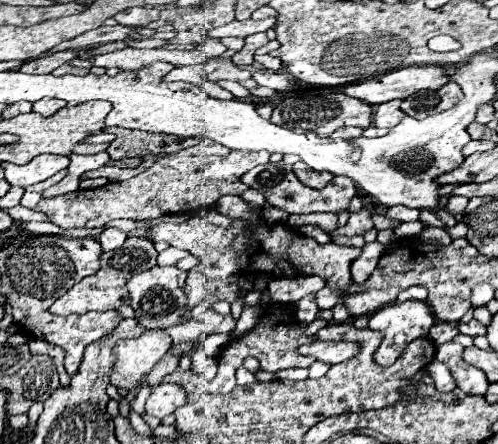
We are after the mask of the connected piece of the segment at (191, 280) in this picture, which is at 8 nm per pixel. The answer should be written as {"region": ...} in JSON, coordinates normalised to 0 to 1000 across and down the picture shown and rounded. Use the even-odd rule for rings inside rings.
{"region":[[[512,471],[508,480],[516,484],[512,498],[468,493],[460,511],[436,511],[412,498],[404,484],[384,484],[376,498],[363,498],[363,502],[323,498],[295,520],[303,543],[335,543],[343,556],[376,561],[400,583],[400,592],[380,610],[371,633],[380,700],[408,678],[420,687],[428,687],[432,678],[472,682],[488,660],[484,651],[488,624],[512,619],[512,615],[536,619],[536,624],[576,624],[576,628],[588,628],[600,619],[641,619],[657,633],[661,651],[681,651],[681,655],[697,655],[697,646],[709,642],[701,601],[721,579],[725,561],[685,556],[677,547],[641,552],[633,538],[604,529],[600,520],[576,511],[564,498],[556,502],[532,498],[524,489],[524,471]],[[484,525],[500,529],[500,547],[492,552],[492,561],[476,565],[464,556],[464,547]],[[468,624],[476,633],[468,633]]]}

